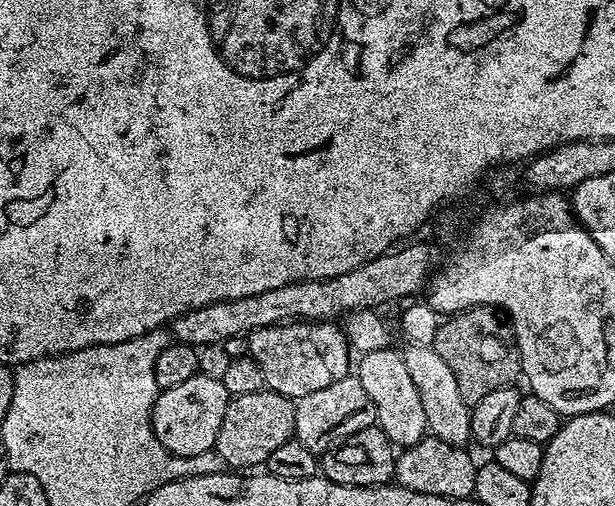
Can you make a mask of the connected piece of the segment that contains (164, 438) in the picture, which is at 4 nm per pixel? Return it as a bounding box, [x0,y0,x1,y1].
[152,374,230,458]

